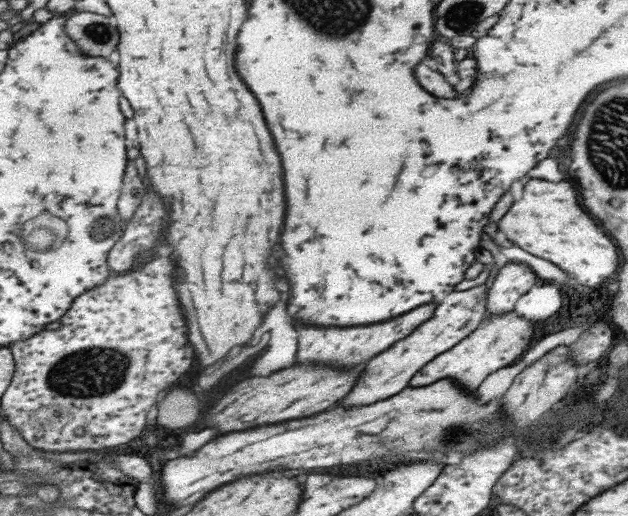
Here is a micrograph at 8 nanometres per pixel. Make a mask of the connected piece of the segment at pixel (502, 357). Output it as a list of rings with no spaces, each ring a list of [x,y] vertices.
[[[515,311],[501,313],[500,315],[489,315],[489,321],[480,328],[470,332],[457,346],[451,350],[439,354],[439,358],[427,362],[415,378],[411,378],[409,386],[427,386],[439,378],[455,378],[457,384],[463,384],[465,390],[475,392],[475,388],[481,384],[481,380],[489,374],[499,370],[501,366],[510,365],[517,359],[517,356],[524,352],[533,336],[534,324],[530,320],[517,316]]]

